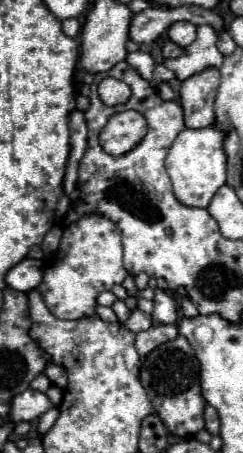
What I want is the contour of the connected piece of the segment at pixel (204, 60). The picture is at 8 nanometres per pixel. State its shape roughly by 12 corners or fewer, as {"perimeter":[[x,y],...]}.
{"perimeter":[[198,26],[184,56],[164,60],[178,80],[220,66],[212,26]]}

